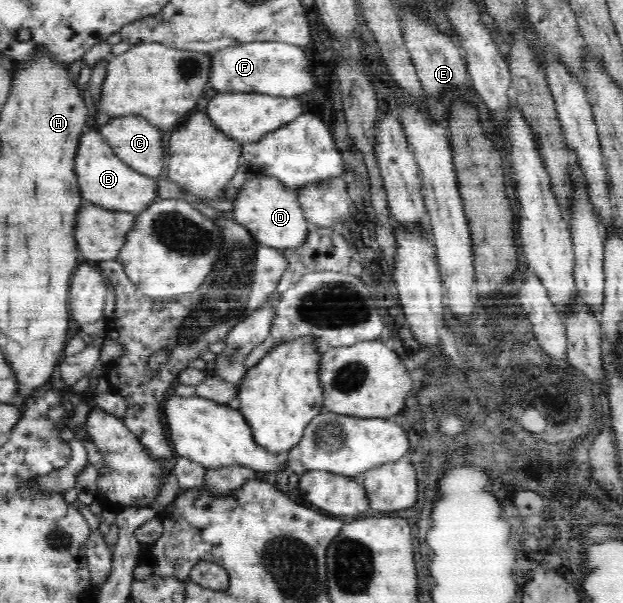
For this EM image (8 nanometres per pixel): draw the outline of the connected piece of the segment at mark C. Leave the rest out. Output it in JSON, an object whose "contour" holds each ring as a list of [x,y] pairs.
{"contour":[[[134,116],[114,118],[110,119],[106,125],[103,125],[99,133],[109,148],[112,149],[114,156],[132,170],[149,177],[162,176],[164,158],[166,158],[162,131],[154,128],[149,122],[144,122],[142,118],[134,118]]]}

